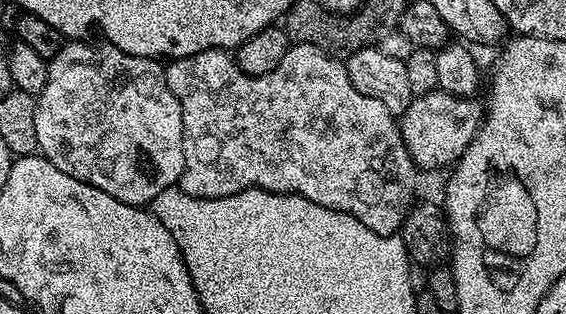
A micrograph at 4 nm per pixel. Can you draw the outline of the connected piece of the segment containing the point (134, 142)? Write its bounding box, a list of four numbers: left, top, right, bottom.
[36,41,184,207]

